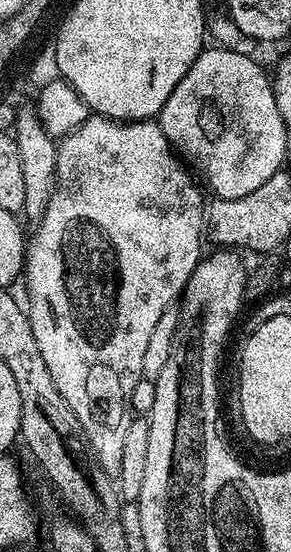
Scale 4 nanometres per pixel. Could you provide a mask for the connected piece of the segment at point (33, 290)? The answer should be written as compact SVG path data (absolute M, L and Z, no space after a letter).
M95 113L89 114L86 122L77 131L71 131L69 135L59 140L56 156L58 157L56 188L50 197L42 221L35 224L33 231L36 232L33 235L31 232L24 252L22 283L28 286L26 310L30 329L34 329L34 341L38 341L38 349L42 352L42 358L46 360L46 369L50 369L50 377L54 377L58 393L62 393L66 405L70 405L80 426L83 442L88 442L97 465L106 474L116 477L122 469L122 448L130 422L128 398L134 385L138 385L142 378L142 360L146 354L146 345L150 342L154 325L158 325L158 317L162 317L162 313L166 313L166 309L183 296L184 286L188 284L188 279L202 258L200 242L205 242L206 239L205 192L203 190L200 192L196 188L197 180L193 172L182 162L181 156L174 150L171 141L166 137L166 133L162 133L159 122L156 121L121 121L107 119L106 116Z

